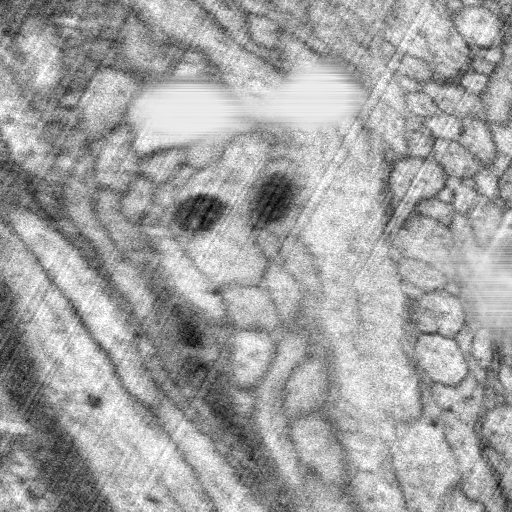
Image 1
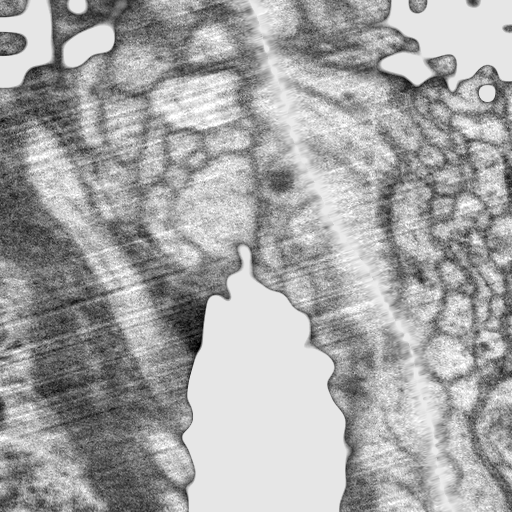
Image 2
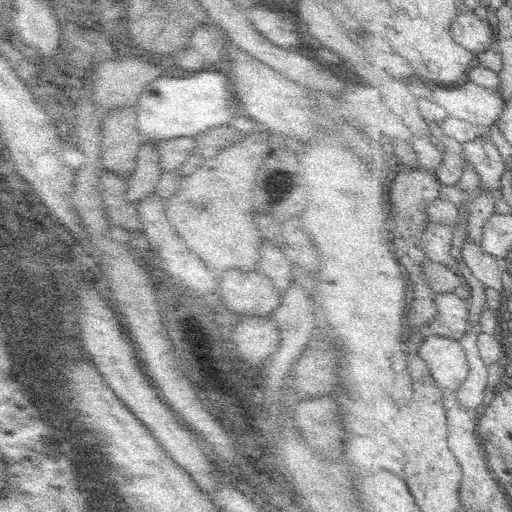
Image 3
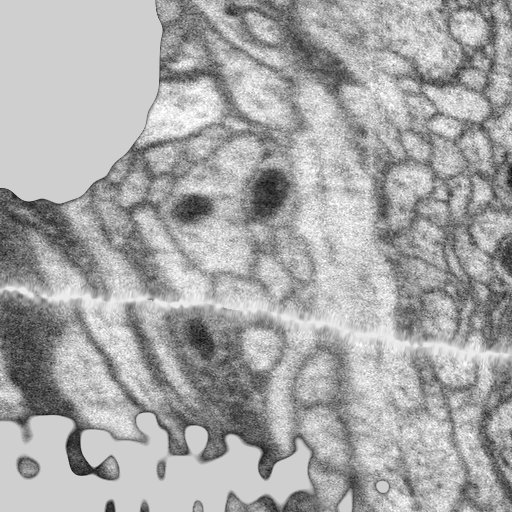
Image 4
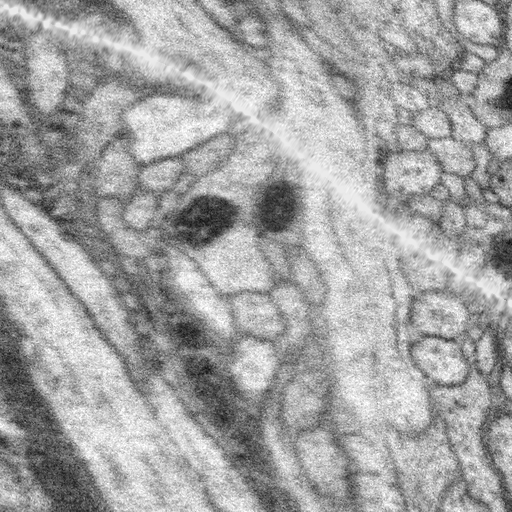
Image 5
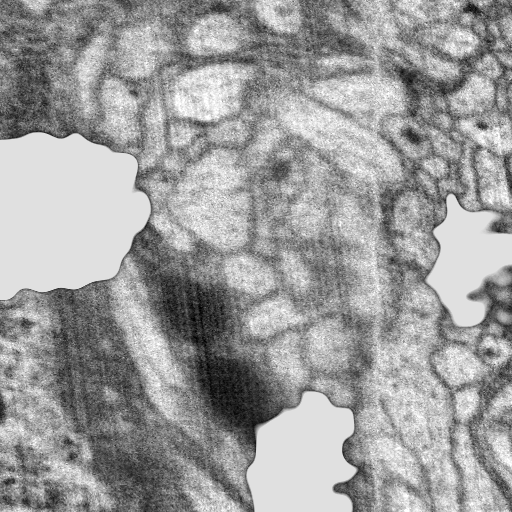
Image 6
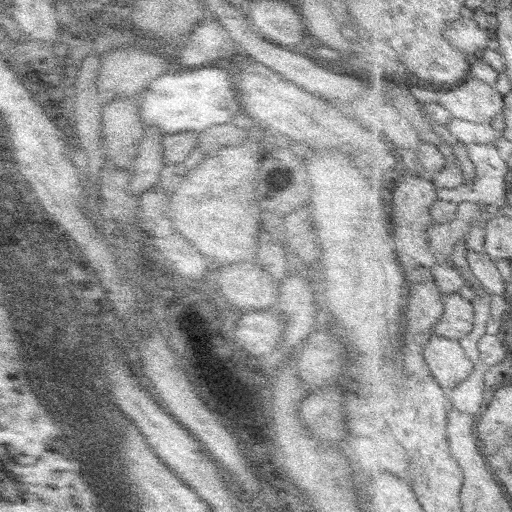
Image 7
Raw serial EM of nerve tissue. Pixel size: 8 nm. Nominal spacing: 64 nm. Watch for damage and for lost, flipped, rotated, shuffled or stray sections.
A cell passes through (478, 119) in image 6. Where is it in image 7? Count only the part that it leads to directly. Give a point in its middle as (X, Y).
(466, 132)

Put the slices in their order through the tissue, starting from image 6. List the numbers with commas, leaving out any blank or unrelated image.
6, 2, 7, 3, 4, 1, 5

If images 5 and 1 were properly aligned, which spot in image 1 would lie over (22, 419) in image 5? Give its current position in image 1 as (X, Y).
(17, 416)

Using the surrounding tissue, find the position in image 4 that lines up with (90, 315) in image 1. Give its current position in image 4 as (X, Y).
(97, 314)

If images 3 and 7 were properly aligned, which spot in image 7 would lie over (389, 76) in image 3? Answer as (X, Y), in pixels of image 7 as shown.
(389, 76)

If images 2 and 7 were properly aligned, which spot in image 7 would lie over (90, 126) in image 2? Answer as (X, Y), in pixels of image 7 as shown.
(88, 121)

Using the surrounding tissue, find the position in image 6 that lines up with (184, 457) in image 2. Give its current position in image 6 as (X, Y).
(182, 452)

